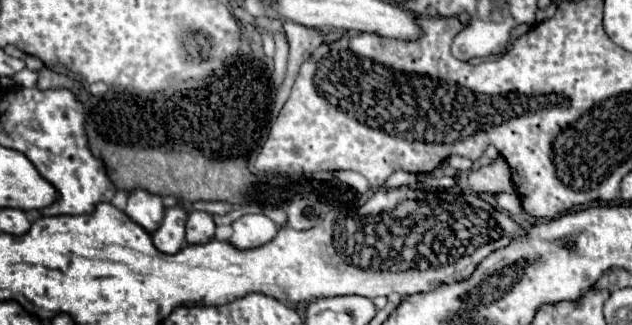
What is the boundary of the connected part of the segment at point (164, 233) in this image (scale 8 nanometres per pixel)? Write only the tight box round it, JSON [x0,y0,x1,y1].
[151,203,187,255]

